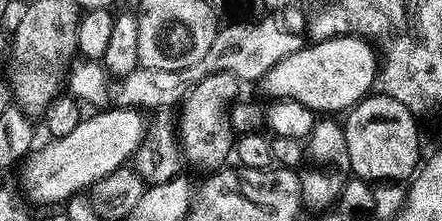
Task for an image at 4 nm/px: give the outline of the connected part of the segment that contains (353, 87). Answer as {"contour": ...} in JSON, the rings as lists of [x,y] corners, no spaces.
{"contour":[[[333,36],[331,40],[307,43],[295,53],[276,62],[263,74],[260,86],[270,95],[271,101],[295,100],[316,114],[345,113],[365,96],[371,95],[379,68],[375,49],[365,39]]]}

